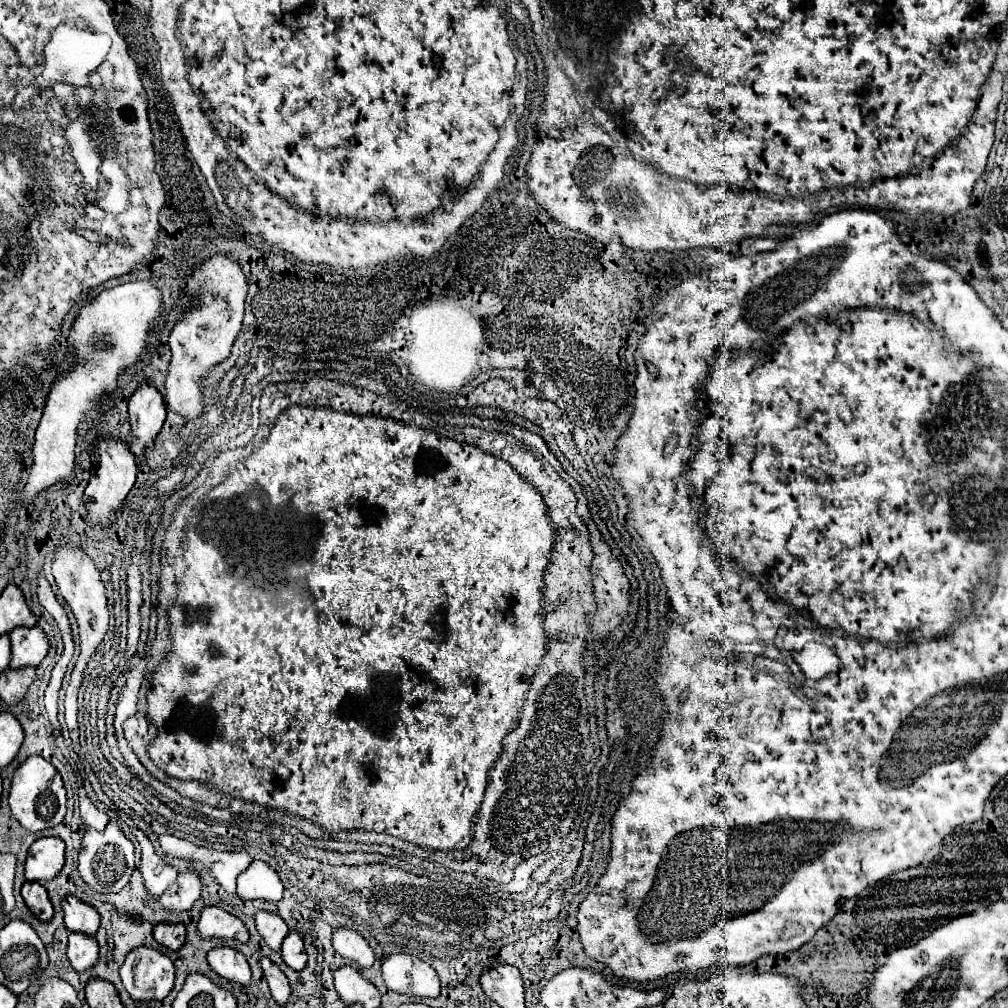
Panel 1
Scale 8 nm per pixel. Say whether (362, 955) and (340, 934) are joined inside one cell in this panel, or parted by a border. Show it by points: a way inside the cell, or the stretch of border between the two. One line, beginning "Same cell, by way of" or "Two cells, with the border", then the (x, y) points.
Same cell, by way of (352, 938)

